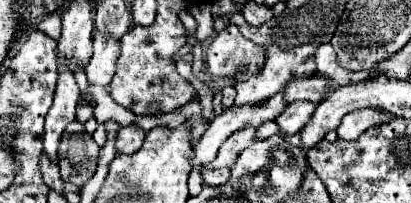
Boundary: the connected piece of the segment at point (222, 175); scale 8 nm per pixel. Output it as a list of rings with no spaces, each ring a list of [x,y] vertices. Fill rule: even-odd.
[[[201,169],[203,185],[223,185],[229,179],[229,169]]]

